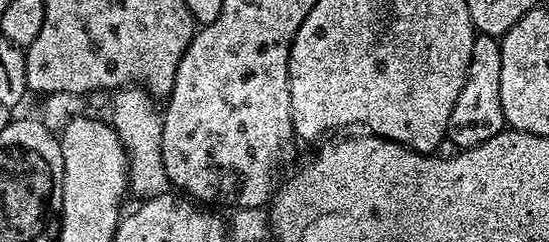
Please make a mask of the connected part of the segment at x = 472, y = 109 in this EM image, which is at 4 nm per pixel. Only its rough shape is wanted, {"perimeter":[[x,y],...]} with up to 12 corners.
{"perimeter":[[478,34],[447,139],[483,145],[506,130],[500,42]]}

